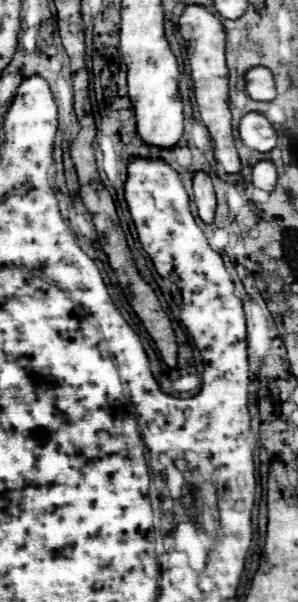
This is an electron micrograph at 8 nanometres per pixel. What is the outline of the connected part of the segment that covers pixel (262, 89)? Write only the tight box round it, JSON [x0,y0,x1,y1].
[244,66,276,102]

